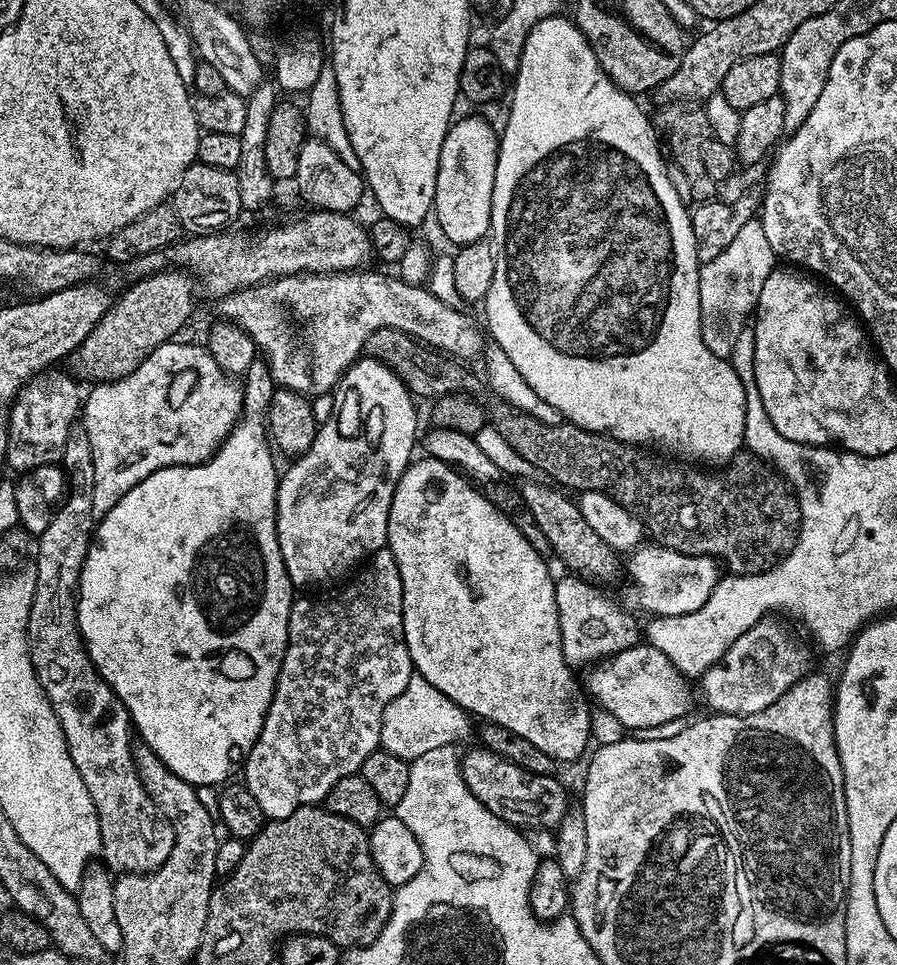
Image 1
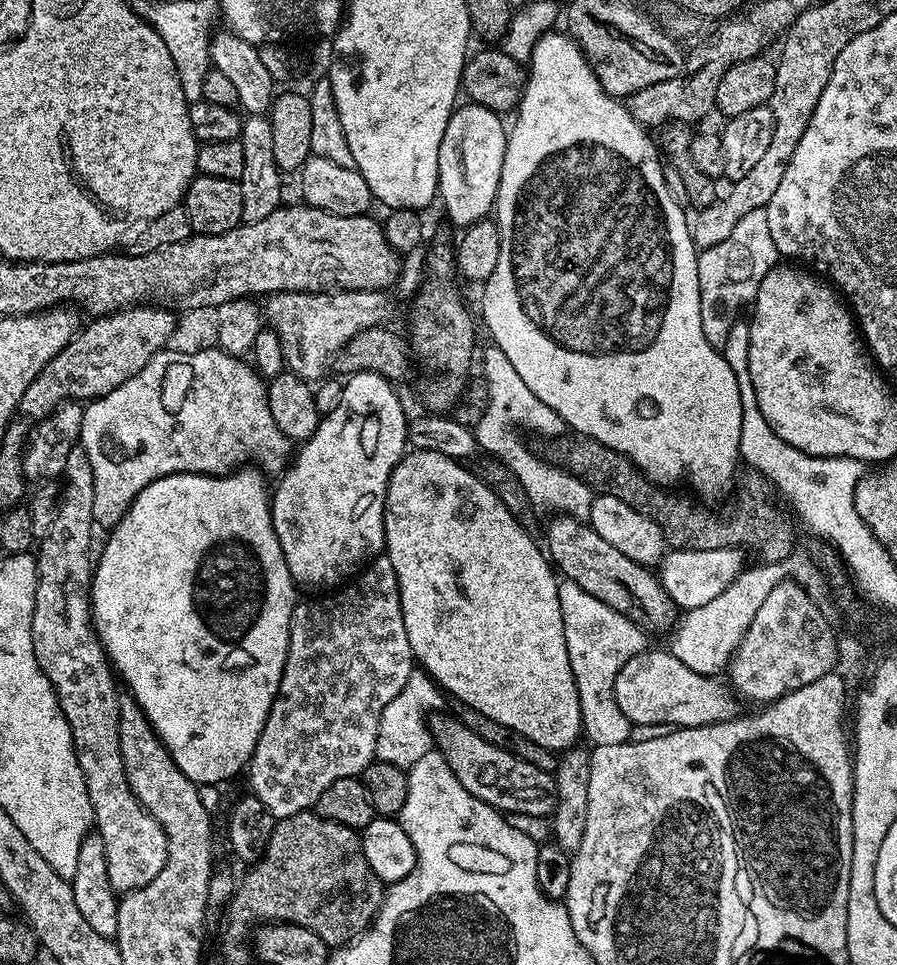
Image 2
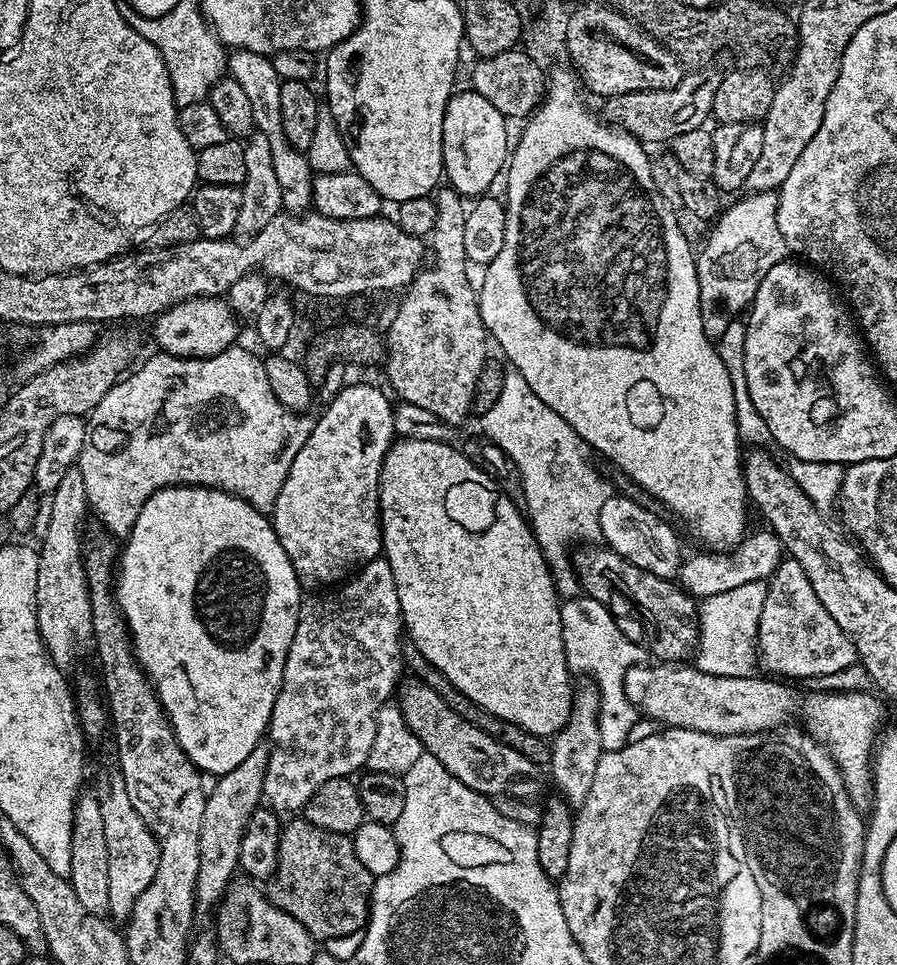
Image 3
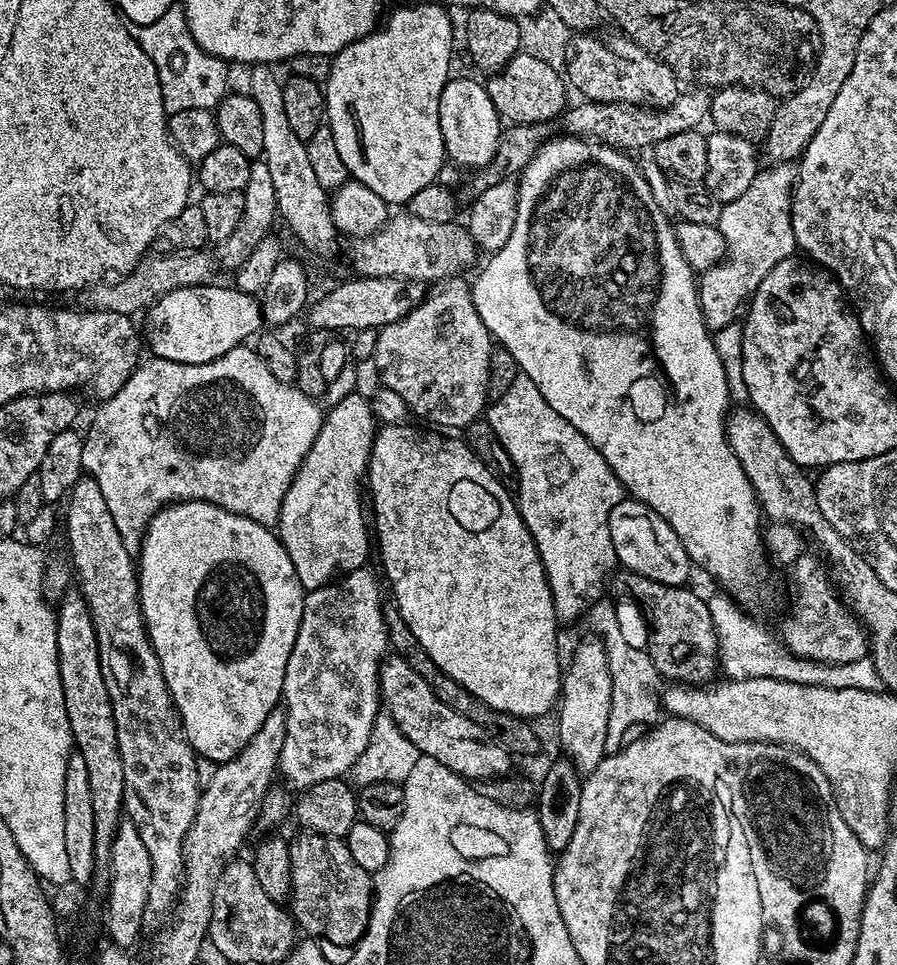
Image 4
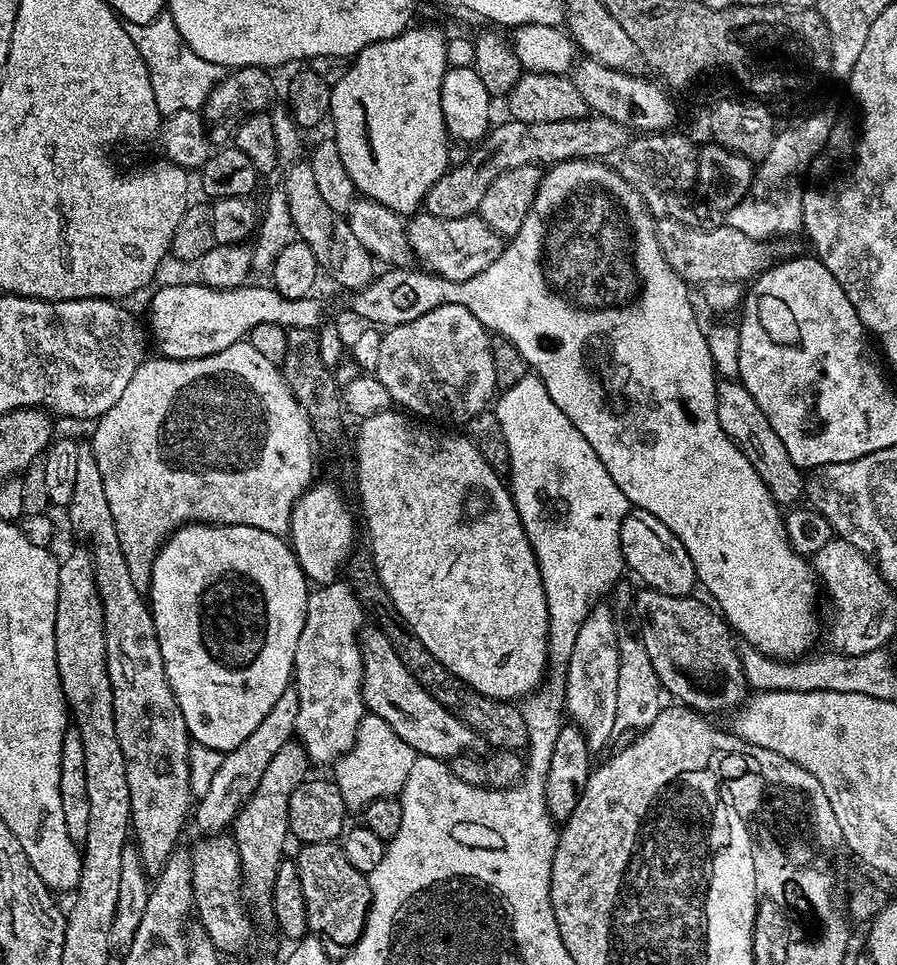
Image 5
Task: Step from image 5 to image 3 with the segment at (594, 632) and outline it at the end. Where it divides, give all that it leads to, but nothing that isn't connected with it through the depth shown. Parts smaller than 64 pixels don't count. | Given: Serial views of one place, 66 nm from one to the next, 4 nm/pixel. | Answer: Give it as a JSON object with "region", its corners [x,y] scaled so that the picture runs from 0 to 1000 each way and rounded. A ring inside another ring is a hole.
{"region":[[[643,712],[631,752],[613,767],[615,808],[624,816],[623,824],[633,830],[633,836],[639,839],[645,839],[653,831],[653,823],[658,823],[658,815],[662,815],[662,802],[667,799],[667,790],[674,780],[668,760],[668,734],[669,718],[663,712]]]}

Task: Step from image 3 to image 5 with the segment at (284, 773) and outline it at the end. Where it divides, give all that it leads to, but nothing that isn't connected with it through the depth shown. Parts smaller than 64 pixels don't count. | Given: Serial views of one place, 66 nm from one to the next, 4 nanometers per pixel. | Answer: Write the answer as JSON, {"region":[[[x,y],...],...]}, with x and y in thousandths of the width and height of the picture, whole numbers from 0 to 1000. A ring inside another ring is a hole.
{"region":[[[376,603],[353,608],[344,617],[341,628],[341,645],[337,657],[332,657],[332,669],[328,674],[328,712],[332,719],[332,748],[329,766],[339,774],[349,793],[373,793],[395,773],[399,752],[408,740],[404,719],[404,678],[401,677],[401,657],[407,650],[408,631],[397,618],[391,605]]]}

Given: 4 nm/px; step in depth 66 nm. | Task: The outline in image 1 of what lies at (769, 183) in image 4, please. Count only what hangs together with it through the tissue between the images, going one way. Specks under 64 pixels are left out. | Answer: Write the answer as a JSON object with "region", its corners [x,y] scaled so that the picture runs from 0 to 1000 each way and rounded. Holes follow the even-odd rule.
{"region":[[[839,226],[827,234],[827,238],[823,238],[818,251],[814,251],[800,267],[780,275],[780,345],[792,367],[806,373],[813,372],[823,346],[835,339],[839,331],[849,295],[866,274],[867,266],[858,251],[854,251],[854,238],[849,238],[846,227]]]}

